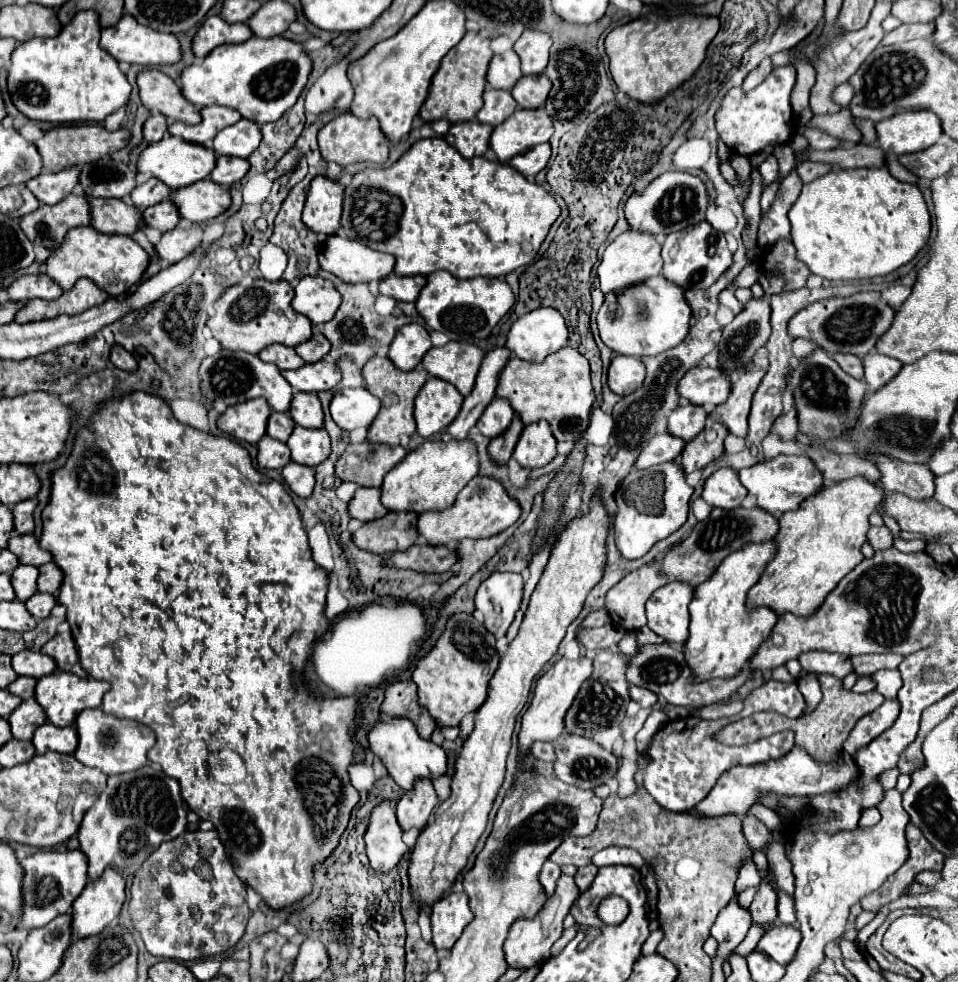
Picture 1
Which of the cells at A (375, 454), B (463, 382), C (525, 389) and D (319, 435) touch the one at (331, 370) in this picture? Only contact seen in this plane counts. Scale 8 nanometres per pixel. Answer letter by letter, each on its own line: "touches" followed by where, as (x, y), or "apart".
A: apart
B: apart
C: apart
D: apart

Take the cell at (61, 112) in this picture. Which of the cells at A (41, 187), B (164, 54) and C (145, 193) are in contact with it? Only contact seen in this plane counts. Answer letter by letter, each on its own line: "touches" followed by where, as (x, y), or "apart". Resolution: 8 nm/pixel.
A: apart
B: touches (105, 49)
C: apart

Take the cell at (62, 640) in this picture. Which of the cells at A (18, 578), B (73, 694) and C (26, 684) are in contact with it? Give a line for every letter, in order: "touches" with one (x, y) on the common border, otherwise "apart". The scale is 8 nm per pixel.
A: apart
B: touches (72, 673)
C: apart

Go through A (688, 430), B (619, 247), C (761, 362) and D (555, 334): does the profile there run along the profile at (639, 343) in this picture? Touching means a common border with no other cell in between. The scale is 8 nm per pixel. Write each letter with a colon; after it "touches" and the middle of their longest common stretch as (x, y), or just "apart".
A: apart
B: touches (633, 286)
C: apart
D: apart

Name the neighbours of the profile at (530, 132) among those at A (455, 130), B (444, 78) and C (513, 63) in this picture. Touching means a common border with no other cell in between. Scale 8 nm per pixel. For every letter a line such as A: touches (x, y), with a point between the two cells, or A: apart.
A: touches (489, 137)
B: apart
C: apart

